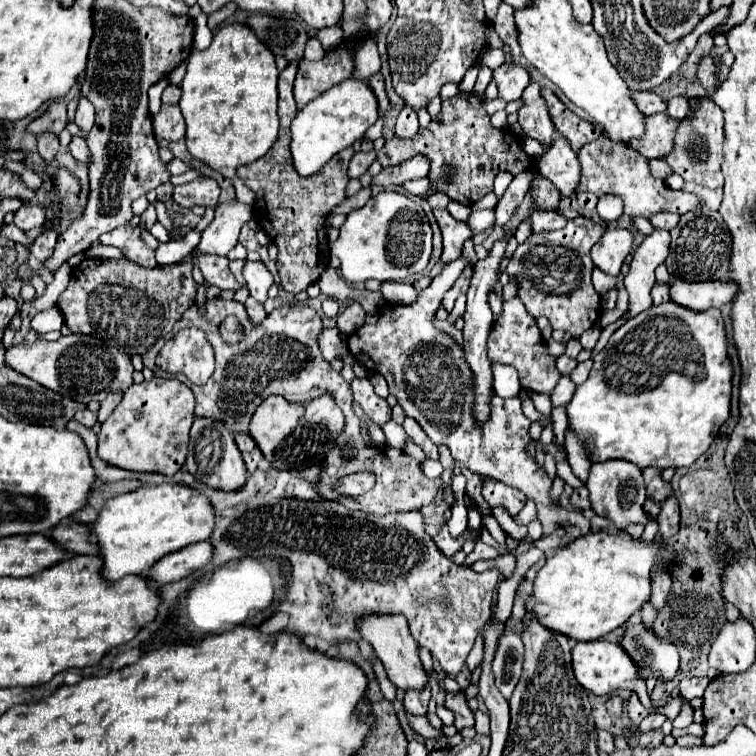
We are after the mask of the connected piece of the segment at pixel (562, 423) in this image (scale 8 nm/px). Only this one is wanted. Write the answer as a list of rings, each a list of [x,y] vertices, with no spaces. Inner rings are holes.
[[[564,405],[552,409],[552,429],[554,429],[554,441],[564,443],[564,431],[568,429],[568,415]]]

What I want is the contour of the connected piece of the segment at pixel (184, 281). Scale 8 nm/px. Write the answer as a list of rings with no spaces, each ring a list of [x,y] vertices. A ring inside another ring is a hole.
[[[86,257],[80,265],[72,267],[70,283],[66,291],[58,297],[58,309],[64,315],[64,321],[72,333],[84,333],[98,337],[102,341],[110,341],[118,345],[122,353],[144,355],[160,337],[166,337],[172,327],[182,319],[182,313],[196,303],[196,285],[192,279],[192,261],[180,261],[164,267],[142,267],[128,259],[92,259]]]

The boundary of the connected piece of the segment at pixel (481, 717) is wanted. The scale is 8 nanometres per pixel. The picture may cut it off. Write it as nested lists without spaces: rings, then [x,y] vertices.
[[[477,710],[474,712],[475,715],[475,730],[478,734],[490,736],[490,718],[486,713],[482,713]]]

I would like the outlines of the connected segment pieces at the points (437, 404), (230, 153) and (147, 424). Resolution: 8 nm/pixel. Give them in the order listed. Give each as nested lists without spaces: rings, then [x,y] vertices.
[[[468,239],[462,249],[462,257],[444,267],[444,271],[434,277],[430,287],[420,291],[412,305],[384,305],[380,319],[374,325],[362,325],[348,337],[348,349],[358,363],[370,371],[378,371],[386,377],[390,393],[404,407],[406,415],[416,419],[426,435],[436,443],[450,449],[452,457],[468,467],[470,471],[498,479],[506,485],[520,489],[526,497],[532,497],[538,505],[538,519],[542,521],[544,535],[552,533],[556,525],[566,529],[570,539],[582,537],[590,531],[590,521],[584,515],[572,515],[566,509],[556,509],[548,499],[548,489],[552,481],[548,475],[532,461],[524,447],[530,443],[530,419],[520,409],[520,397],[502,399],[494,391],[490,395],[490,415],[482,423],[474,417],[474,373],[464,359],[452,357],[452,347],[456,345],[444,331],[434,327],[434,315],[440,307],[440,281],[454,281],[466,265],[476,265],[478,257],[474,253],[474,243]]]
[[[232,23],[224,25],[212,39],[210,47],[204,51],[192,51],[186,59],[186,77],[182,81],[182,115],[186,119],[186,141],[192,157],[204,161],[212,169],[220,171],[224,177],[234,179],[240,165],[252,163],[264,157],[278,137],[278,69],[276,57],[254,37],[248,25]]]
[[[154,377],[150,381],[134,383],[130,385],[130,389],[124,391],[124,399],[114,409],[114,413],[102,423],[102,431],[98,433],[98,455],[104,461],[122,469],[158,471],[164,475],[174,475],[186,461],[188,431],[192,421],[194,421],[194,393],[178,379]]]

